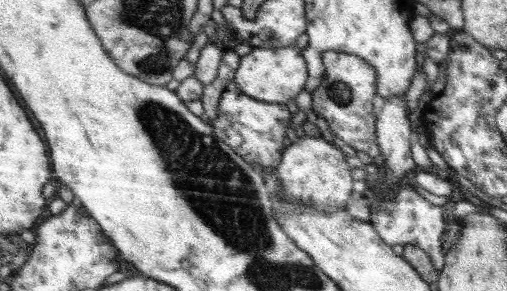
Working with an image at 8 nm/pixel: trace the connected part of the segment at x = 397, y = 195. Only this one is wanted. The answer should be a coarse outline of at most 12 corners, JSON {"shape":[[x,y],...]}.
{"shape":[[409,183],[371,200],[389,245],[413,244],[443,267],[444,208]]}

